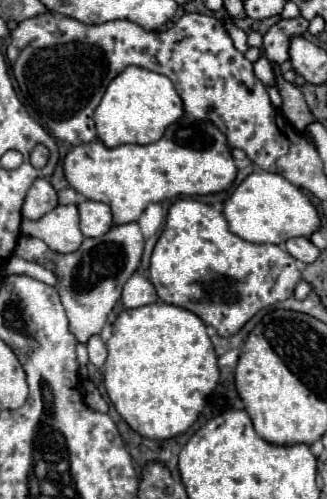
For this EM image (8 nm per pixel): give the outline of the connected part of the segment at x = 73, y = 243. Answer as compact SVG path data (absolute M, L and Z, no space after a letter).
M58 205L38 221L22 219L20 231L42 239L56 253L74 253L84 241L76 205Z

